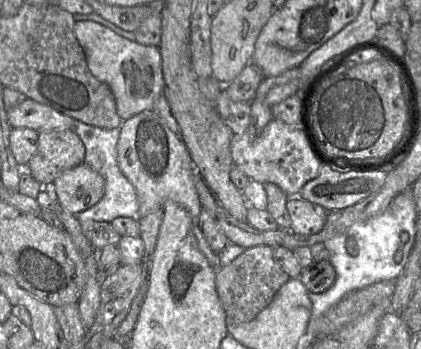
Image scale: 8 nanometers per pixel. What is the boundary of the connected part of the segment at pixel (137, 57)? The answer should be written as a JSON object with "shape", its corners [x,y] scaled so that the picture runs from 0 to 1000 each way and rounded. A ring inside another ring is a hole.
{"shape":[[[181,60],[176,92],[202,149],[214,206],[259,246],[292,347],[340,318],[366,315],[368,292],[392,249],[375,132],[344,132],[304,115],[226,60]]]}

